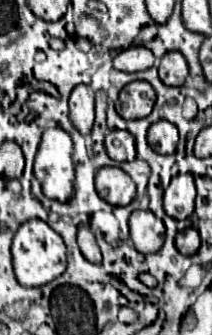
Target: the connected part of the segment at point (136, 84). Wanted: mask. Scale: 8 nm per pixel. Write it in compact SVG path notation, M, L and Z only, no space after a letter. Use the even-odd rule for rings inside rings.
M132 81L128 83L118 97L116 111L122 119L142 119L152 113L156 103L156 93L148 81Z

